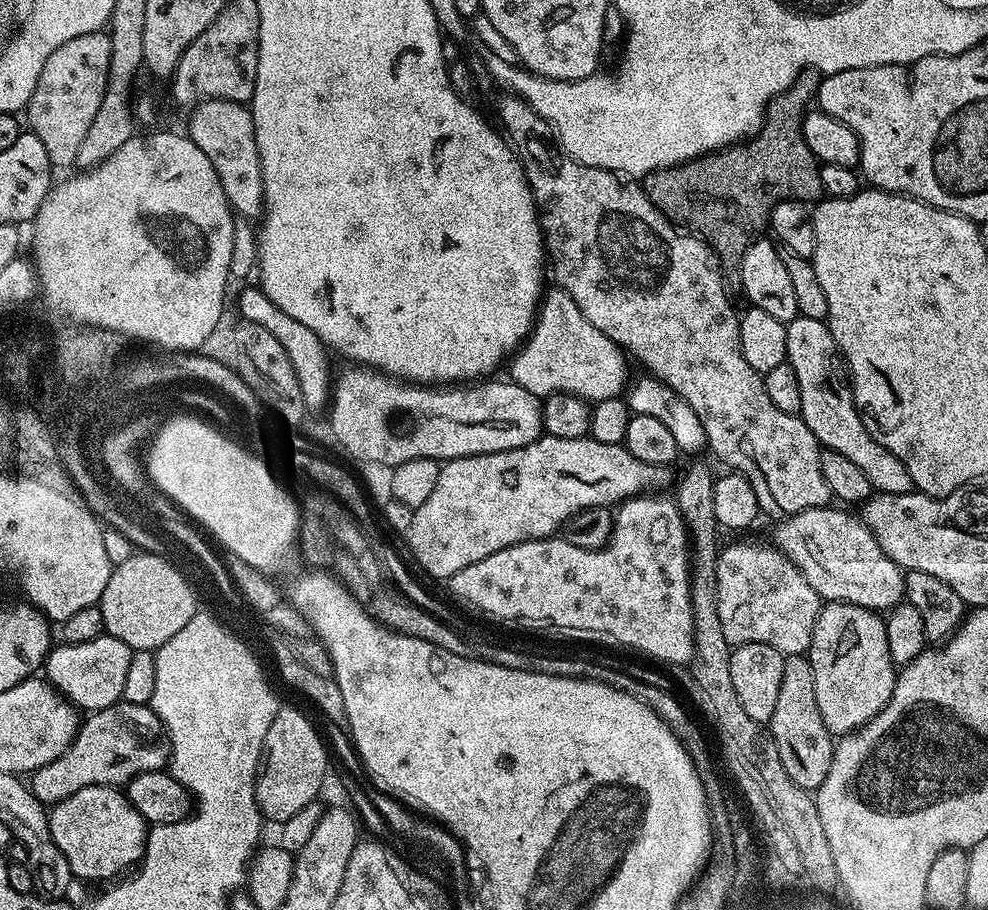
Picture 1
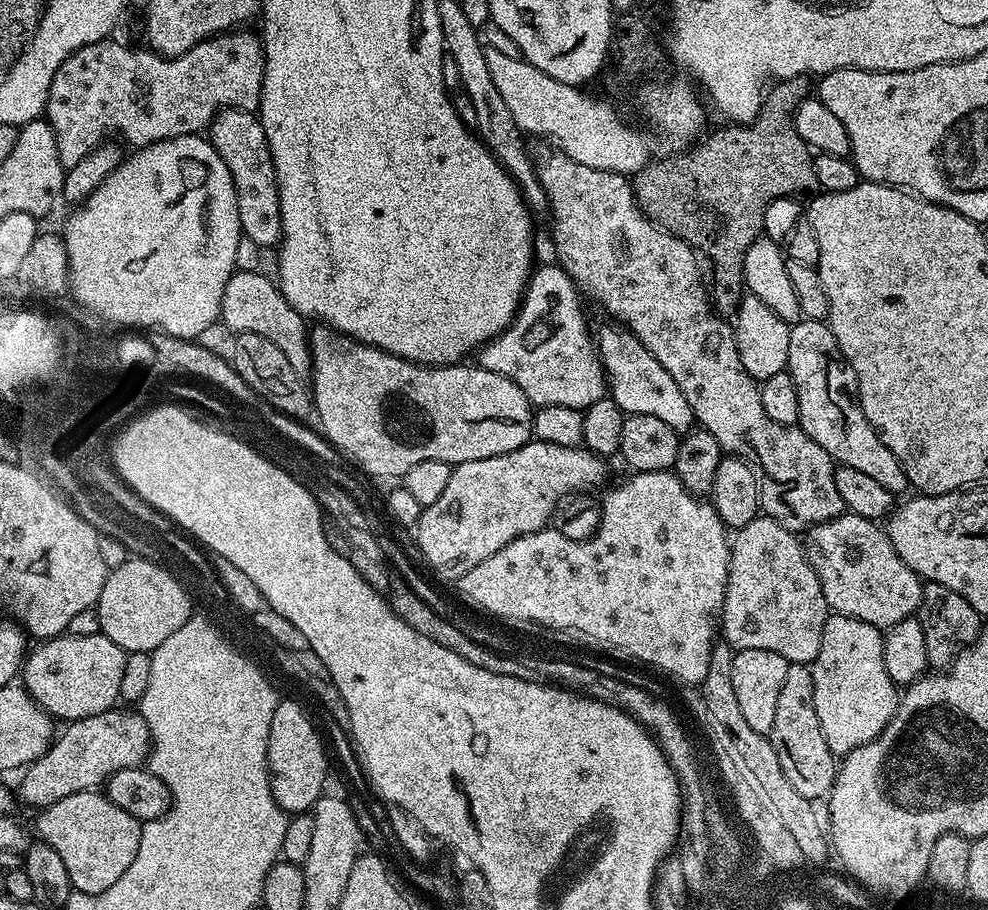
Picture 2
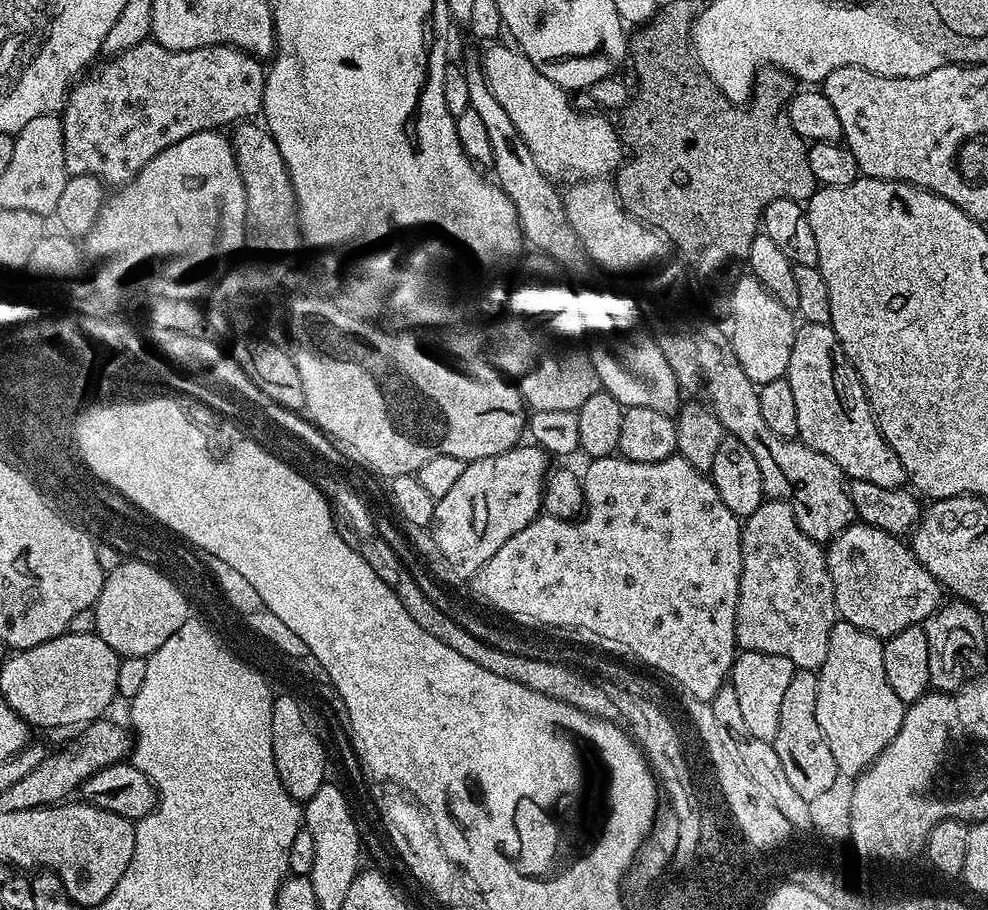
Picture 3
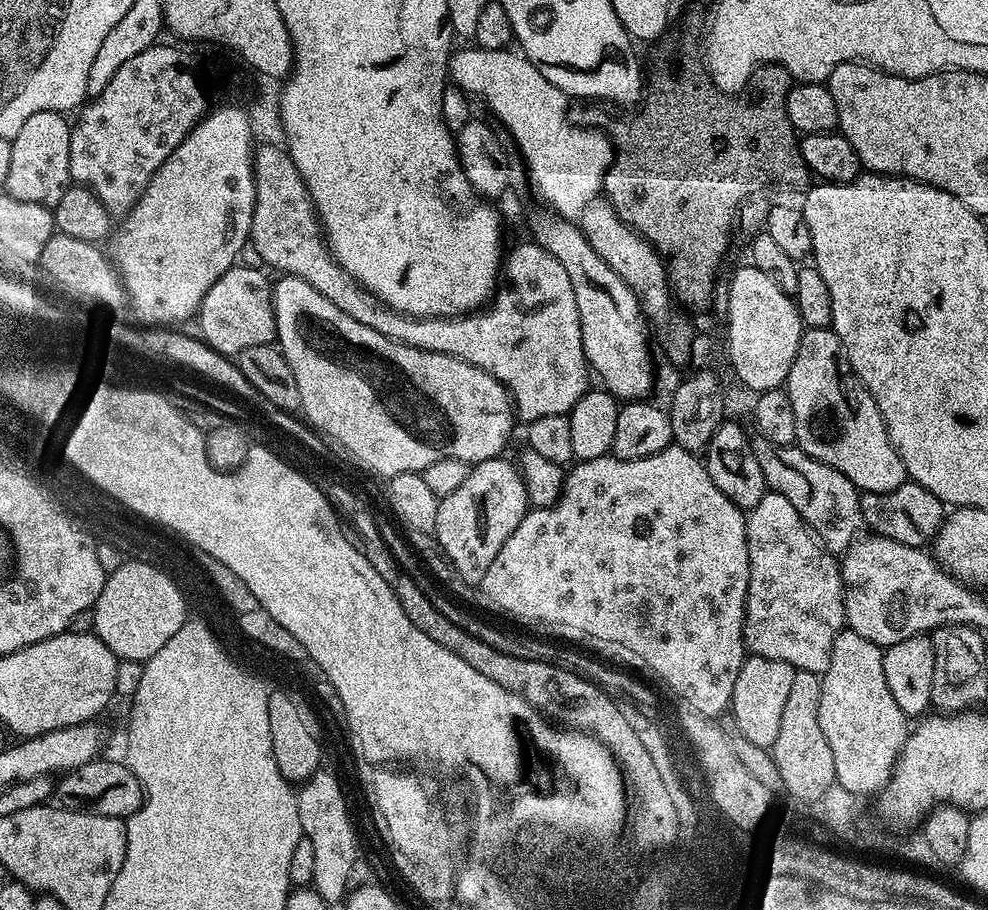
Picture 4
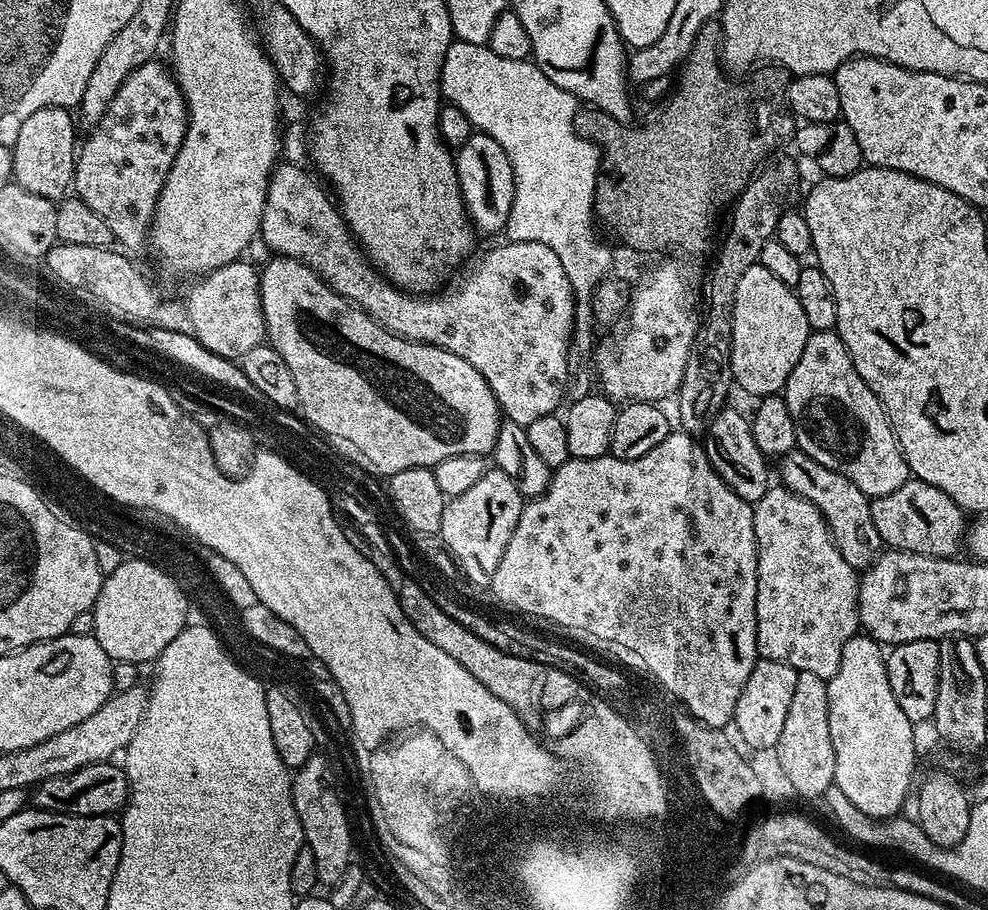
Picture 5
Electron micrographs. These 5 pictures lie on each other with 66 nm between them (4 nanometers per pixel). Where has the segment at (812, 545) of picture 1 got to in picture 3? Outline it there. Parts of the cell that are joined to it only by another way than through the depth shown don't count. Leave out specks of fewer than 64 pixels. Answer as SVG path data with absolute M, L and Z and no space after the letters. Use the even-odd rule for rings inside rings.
M854 522L833 540L827 541L826 555L834 586L837 617L850 621L871 636L887 638L915 624L923 625L928 616L934 614L942 603L942 586L932 577L930 570L926 570L926 566L918 562L911 547L899 536L892 536L869 524Z

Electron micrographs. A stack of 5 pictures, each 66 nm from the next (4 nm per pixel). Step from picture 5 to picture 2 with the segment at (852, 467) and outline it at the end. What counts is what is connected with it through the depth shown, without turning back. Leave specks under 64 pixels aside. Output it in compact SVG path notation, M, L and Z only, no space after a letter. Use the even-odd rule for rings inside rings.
M802 318L797 324L791 325L790 354L786 371L794 378L794 390L798 390L798 414L800 415L798 426L810 438L814 438L814 442L818 442L818 446L822 446L826 454L830 454L833 462L854 466L854 470L874 478L874 482L886 486L886 490L890 490L893 494L900 494L903 488L909 487L908 479L898 458L894 458L894 454L884 445L882 438L878 438L870 422L866 422L866 414L862 414L860 397L856 394L856 375L852 365L842 354L831 328L825 321Z

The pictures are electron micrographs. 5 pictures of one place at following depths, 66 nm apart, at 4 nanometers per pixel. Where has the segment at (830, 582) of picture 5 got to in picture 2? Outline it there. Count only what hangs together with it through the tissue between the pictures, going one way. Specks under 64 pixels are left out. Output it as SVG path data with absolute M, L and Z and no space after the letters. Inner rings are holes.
M757 514L753 520L746 522L746 526L735 529L734 535L730 540L728 553L730 554L730 562L728 563L728 581L726 582L724 611L722 613L723 643L729 644L736 652L741 652L742 650L774 650L774 654L782 654L782 658L786 658L789 664L811 665L812 661L816 659L818 650L822 646L822 630L828 621L830 609L826 598L822 594L822 582L818 578L814 566L810 566L808 556L804 552L801 537L797 533L785 528L777 520L772 519L771 516Z

